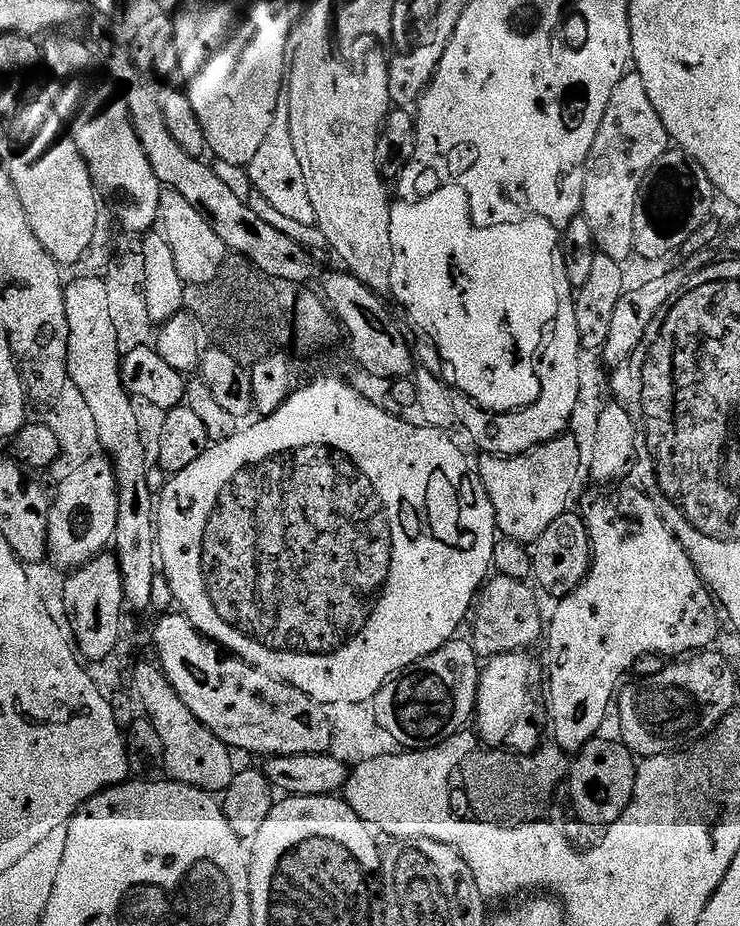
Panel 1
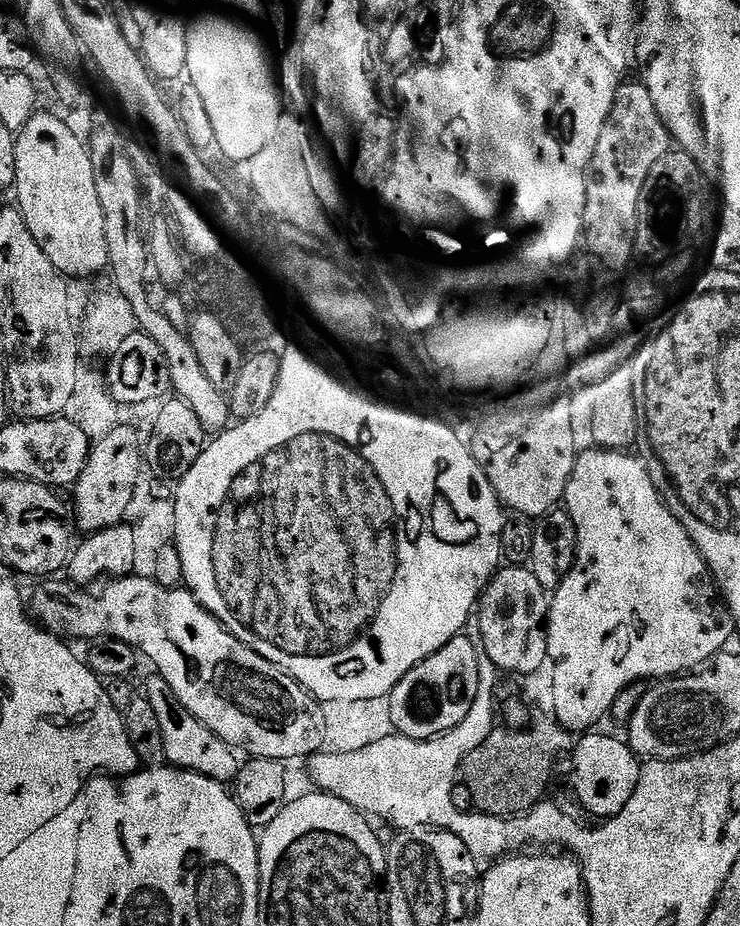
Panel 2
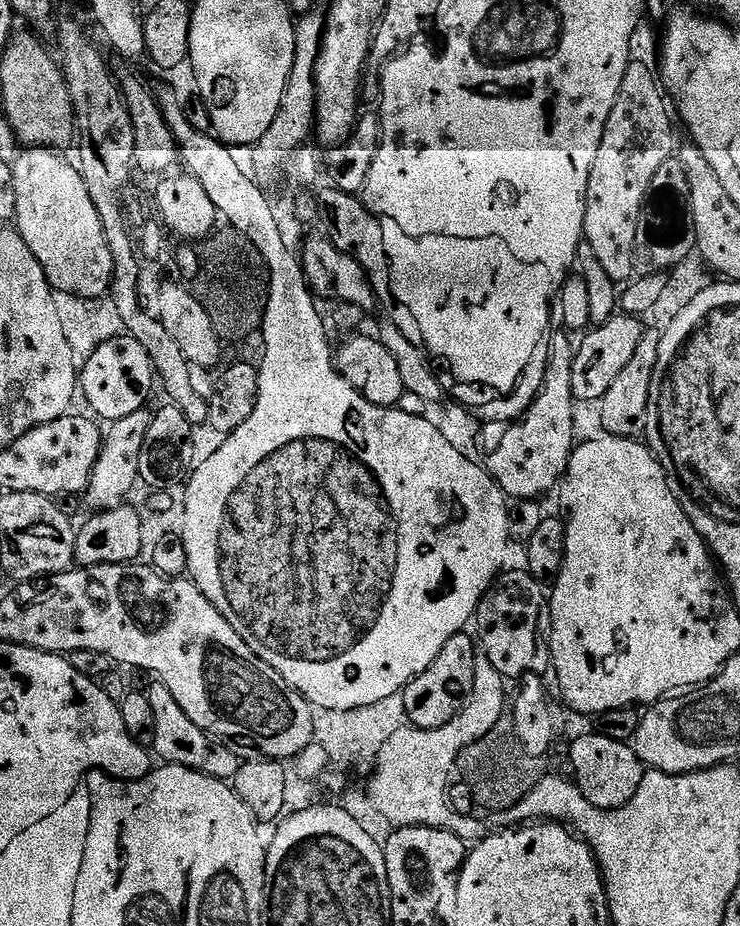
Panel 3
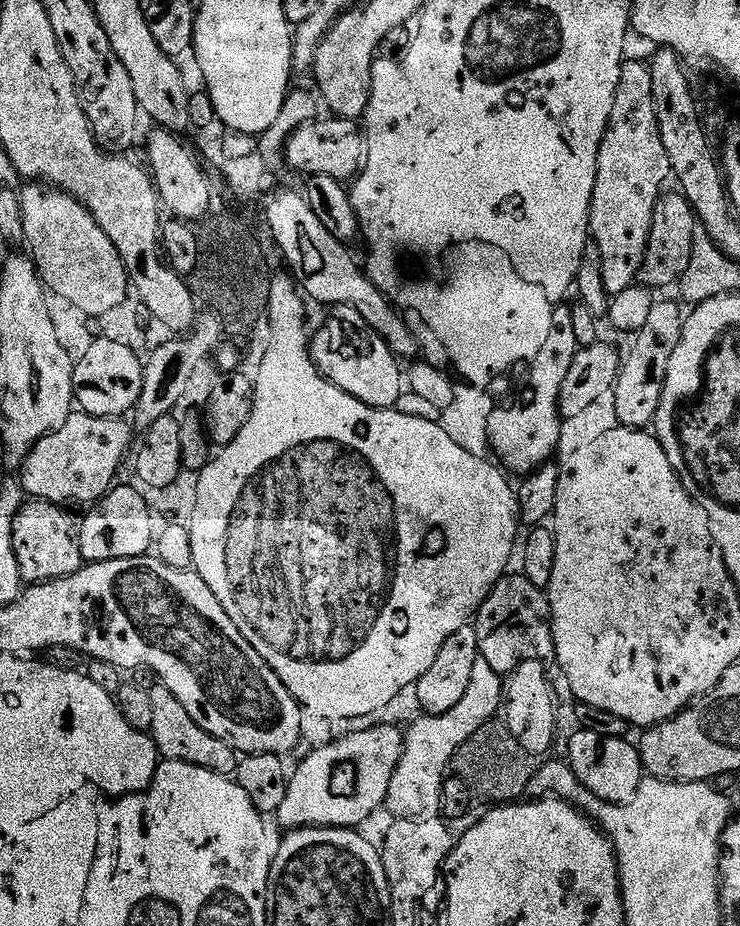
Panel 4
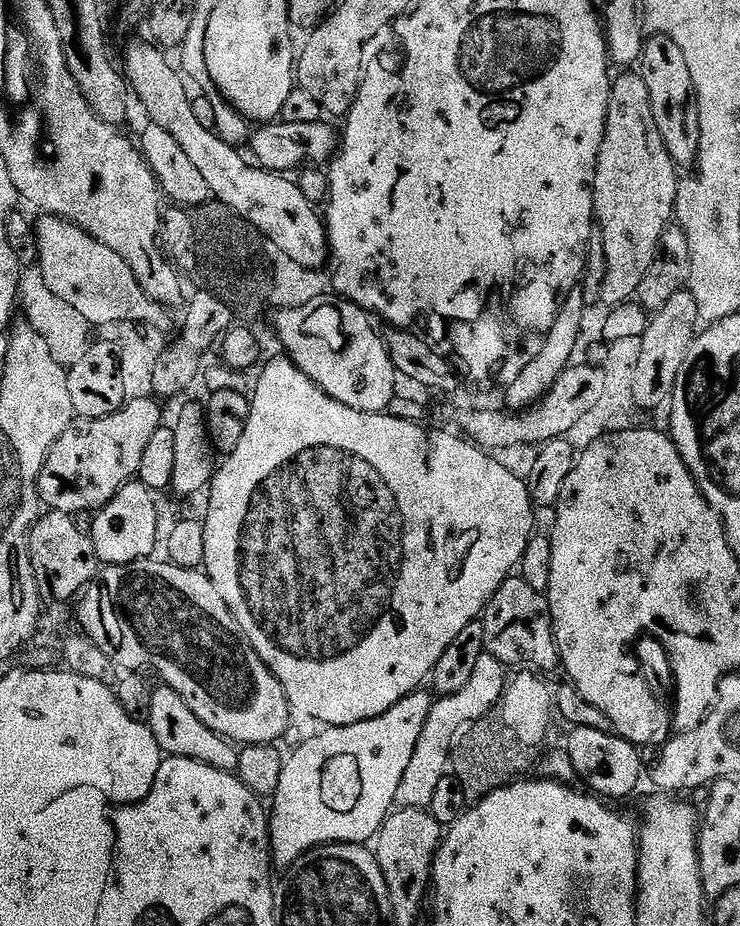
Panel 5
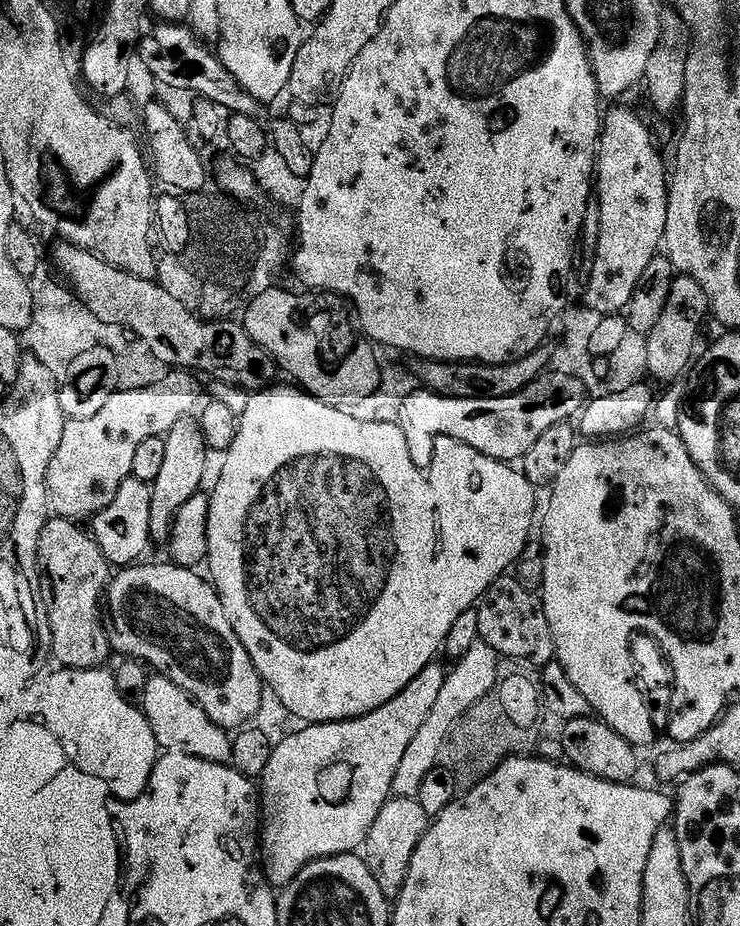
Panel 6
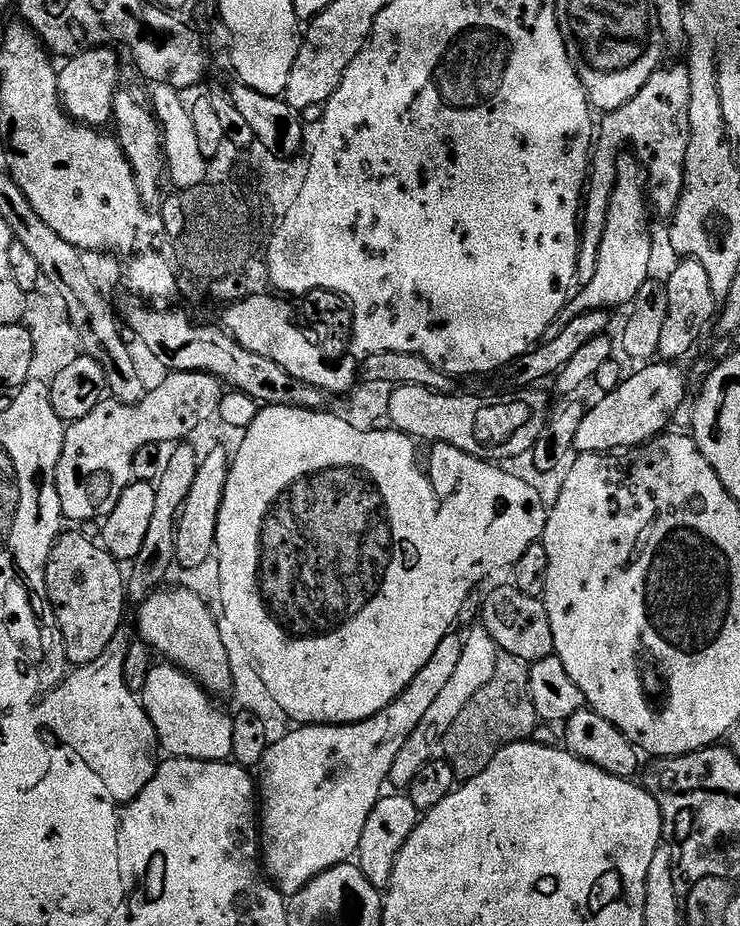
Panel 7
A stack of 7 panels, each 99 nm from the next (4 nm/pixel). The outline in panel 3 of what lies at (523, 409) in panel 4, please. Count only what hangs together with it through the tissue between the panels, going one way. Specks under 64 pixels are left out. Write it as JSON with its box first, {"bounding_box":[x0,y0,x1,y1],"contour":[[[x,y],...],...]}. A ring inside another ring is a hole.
{"bounding_box":[494,335,578,500],"contour":[[[553,335],[548,345],[548,369],[544,387],[519,420],[509,423],[504,437],[496,444],[494,479],[505,496],[512,500],[540,500],[564,479],[574,447],[574,428],[578,417],[578,401],[572,395],[574,344],[564,336]]]}

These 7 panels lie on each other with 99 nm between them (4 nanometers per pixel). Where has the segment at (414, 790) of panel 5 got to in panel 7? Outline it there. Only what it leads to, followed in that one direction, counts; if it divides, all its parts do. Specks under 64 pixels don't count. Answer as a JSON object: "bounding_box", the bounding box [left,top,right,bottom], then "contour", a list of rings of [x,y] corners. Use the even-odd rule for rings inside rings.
{"bounding_box":[388,626,499,790],"contour":[[[472,626],[467,629],[468,636],[463,637],[464,645],[462,646],[462,659],[458,661],[458,666],[454,674],[450,677],[450,682],[444,689],[438,693],[437,700],[430,705],[430,710],[426,710],[422,722],[418,722],[418,727],[410,738],[406,738],[406,746],[398,753],[398,758],[394,758],[394,766],[388,775],[388,784],[396,787],[396,790],[406,790],[410,782],[414,782],[414,774],[426,766],[441,751],[442,737],[454,726],[454,718],[466,707],[466,702],[478,694],[478,690],[486,686],[487,682],[494,676],[494,669],[497,665],[499,648],[490,638],[490,634],[482,626]]]}

